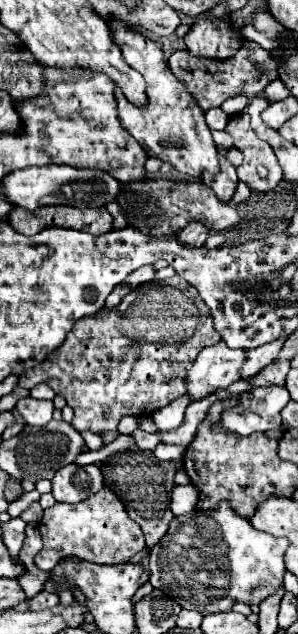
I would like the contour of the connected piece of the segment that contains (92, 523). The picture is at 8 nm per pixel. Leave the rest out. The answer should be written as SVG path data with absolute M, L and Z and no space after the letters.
M103 488L77 504L57 502L47 508L39 520L39 532L43 538L43 548L35 556L35 564L41 570L53 570L59 560L71 554L97 564L123 564L145 548L141 528L129 518L123 502L111 488Z

